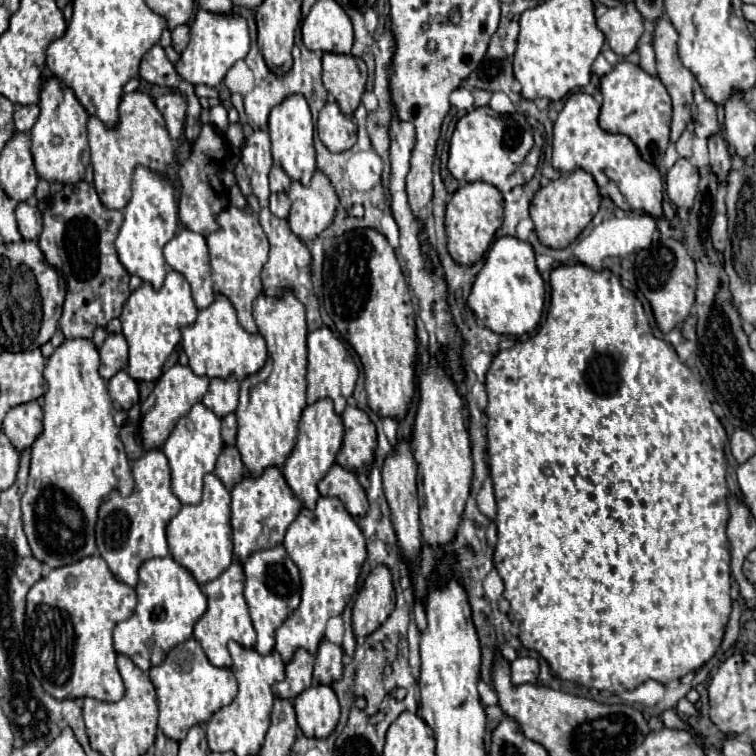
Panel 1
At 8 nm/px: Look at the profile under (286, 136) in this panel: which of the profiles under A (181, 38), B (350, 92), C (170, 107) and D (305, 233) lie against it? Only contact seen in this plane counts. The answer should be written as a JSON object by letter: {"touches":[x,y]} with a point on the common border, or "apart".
{"A":"apart","B":"apart","C":"apart","D":{"touches":[302,182]}}

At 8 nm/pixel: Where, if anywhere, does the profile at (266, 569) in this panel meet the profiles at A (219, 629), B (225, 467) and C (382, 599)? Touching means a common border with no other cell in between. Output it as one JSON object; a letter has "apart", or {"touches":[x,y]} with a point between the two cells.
{"A":{"touches":[247,605]},"B":"apart","C":"apart"}

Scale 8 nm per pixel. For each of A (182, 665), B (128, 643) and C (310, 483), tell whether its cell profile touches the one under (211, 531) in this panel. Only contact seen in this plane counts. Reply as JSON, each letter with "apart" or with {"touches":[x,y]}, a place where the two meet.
{"A":"apart","B":{"touches":[185,568]},"C":"apart"}

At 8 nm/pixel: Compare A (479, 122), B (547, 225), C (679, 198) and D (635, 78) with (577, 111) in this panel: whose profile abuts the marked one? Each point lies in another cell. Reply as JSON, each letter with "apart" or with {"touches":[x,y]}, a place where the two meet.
{"A":"apart","B":{"touches":[583,170]},"C":{"touches":[664,185]},"D":{"touches":[623,134]}}

